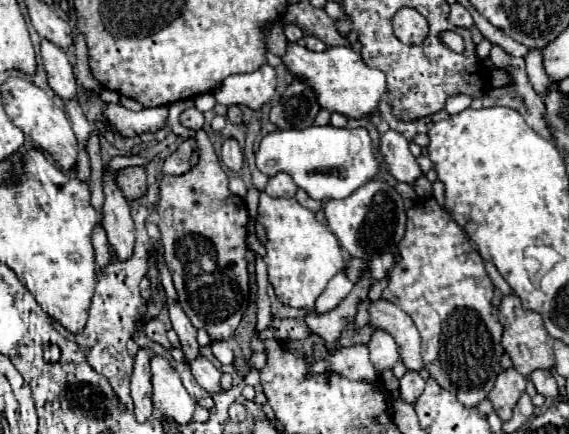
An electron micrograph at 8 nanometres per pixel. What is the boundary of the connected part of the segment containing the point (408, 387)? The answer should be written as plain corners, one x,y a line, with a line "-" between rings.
407,372
403,378
401,378
401,400
405,402
415,402
421,392
425,388
425,380
417,374
417,372

